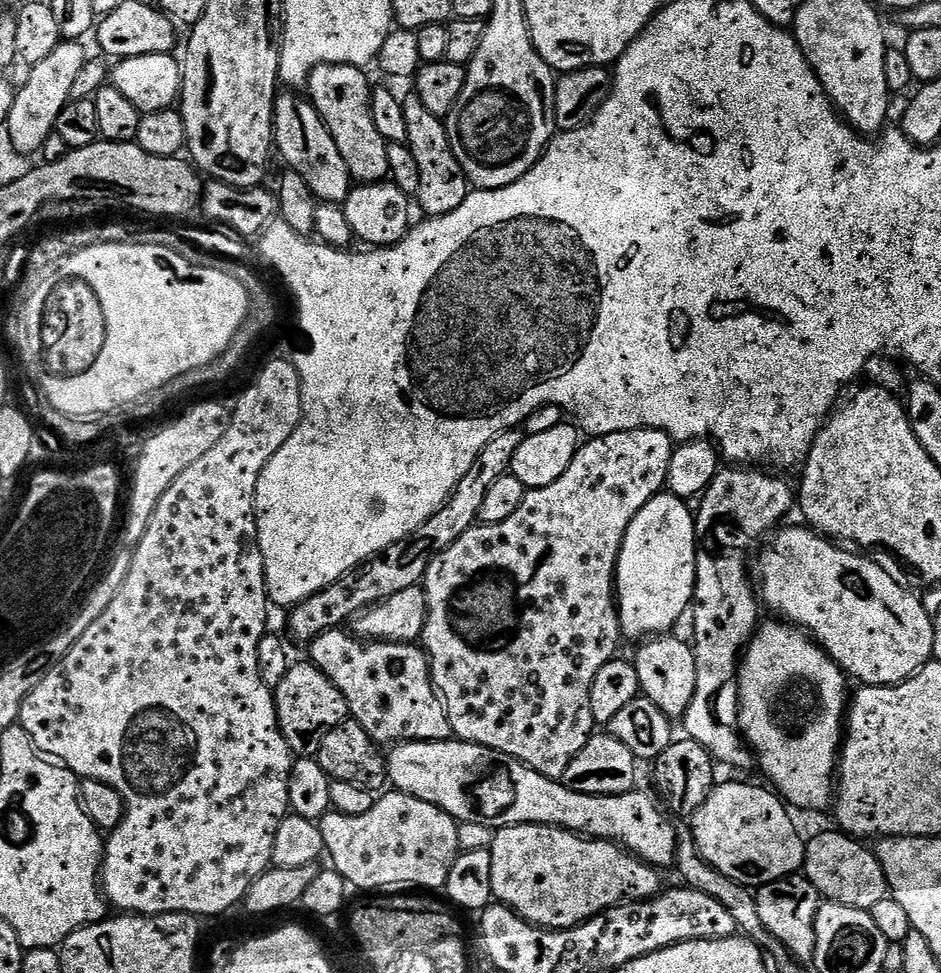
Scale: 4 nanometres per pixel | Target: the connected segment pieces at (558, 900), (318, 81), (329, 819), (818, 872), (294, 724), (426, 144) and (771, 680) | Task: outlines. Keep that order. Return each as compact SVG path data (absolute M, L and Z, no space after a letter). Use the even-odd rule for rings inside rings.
M509 824L492 837L490 882L493 897L537 928L577 928L607 908L628 902L646 902L661 891L661 873L611 840L593 840L550 824Z
M320 64L308 76L306 96L330 130L334 146L338 146L353 181L356 184L379 184L389 179L389 143L378 134L378 126L374 126L374 120L370 118L372 91L366 73L364 68L349 64Z
M388 790L383 793L384 797L377 799L370 806L370 810L366 810L366 814L342 814L335 810L329 810L318 821L322 830L322 842L324 843L324 851L327 859L332 859L331 867L342 879L349 885L352 884L356 888L392 888L395 884L417 884L420 888L437 888L443 889L444 884L448 880L450 874L450 866L456 861L457 855L460 852L460 843L458 842L458 830L460 824L450 814L446 814L438 806L434 806L430 802L422 802L422 798L414 798L405 792Z
M839 830L833 832L820 832L813 840L807 841L804 850L803 875L813 886L820 891L821 897L825 901L833 904L845 904L855 908L867 908L871 910L878 906L889 895L886 874L882 870L880 860L876 857L875 851L871 847L863 848L859 839L853 838Z
M311 662L293 663L286 678L274 689L276 697L276 722L280 733L286 738L288 748L296 758L315 757L322 746L322 738L334 730L342 721L349 719L350 713L342 690L322 674Z
M414 94L409 95L409 100L403 101L406 114L406 134L408 135L408 149L414 156L414 162L418 164L418 190L414 194L414 200L420 203L425 217L445 216L462 202L466 202L470 185L464 177L462 166L458 166L458 160L454 158L454 150L450 150L448 130L445 121L441 117L430 114L426 106Z
M787 622L779 623L761 623L758 631L748 641L742 653L742 659L738 665L738 728L754 757L755 763L757 765L760 763L765 778L769 780L765 781L775 789L780 799L791 805L793 809L809 808L810 811L816 812L819 808L826 807L827 804L829 807L834 800L834 777L838 772L838 757L842 747L842 737L846 731L846 709L850 703L849 681L846 679L846 673L825 654L823 648L807 632Z

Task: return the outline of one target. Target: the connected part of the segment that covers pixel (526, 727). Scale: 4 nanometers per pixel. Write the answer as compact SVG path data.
M656 428L626 430L625 432L615 432L614 434L606 434L605 436L589 439L587 442L581 443L580 449L574 454L574 462L570 462L570 466L566 466L566 474L562 474L562 478L558 478L558 482L550 482L550 486L542 486L541 488L525 491L522 498L522 506L518 506L518 510L514 510L514 514L510 514L510 518L506 518L506 522L501 524L477 523L470 530L466 530L466 534L462 534L462 538L458 538L458 542L454 542L442 554L438 554L434 558L434 562L428 564L428 569L422 581L422 587L426 594L426 606L428 607L426 610L426 626L424 627L424 635L422 637L422 647L425 656L428 658L428 670L432 673L432 684L436 687L440 699L444 701L444 712L448 716L448 721L452 727L452 736L455 739L465 740L478 746L486 746L490 750L506 754L510 758L522 762L527 768L533 768L535 772L551 780L560 780L563 777L566 766L570 766L570 762L582 750L582 746L586 746L588 737L593 735L594 732L594 721L590 714L590 686L594 682L594 674L598 674L598 670L602 670L602 666L606 666L606 662L614 659L617 655L616 647L619 646L620 640L622 641L620 616L616 610L616 563L618 562L620 547L622 546L622 538L626 534L630 522L638 514L638 510L642 510L642 506L646 506L646 502L650 502L652 496L659 496L664 488L666 470L670 470L670 458L672 457L673 447L674 441L666 433L659 432Z

